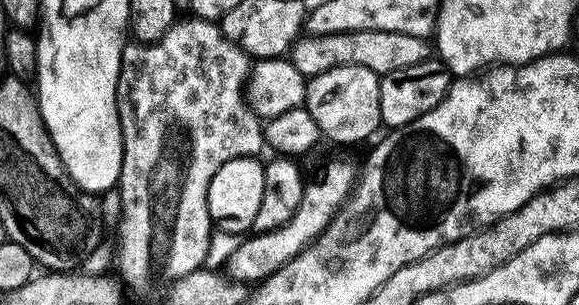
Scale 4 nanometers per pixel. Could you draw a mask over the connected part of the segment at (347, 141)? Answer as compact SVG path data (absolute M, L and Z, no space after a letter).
M356 65L333 67L306 82L305 107L313 115L320 134L339 145L355 145L366 137L376 136L375 128L380 128L381 103L379 102L380 74Z

